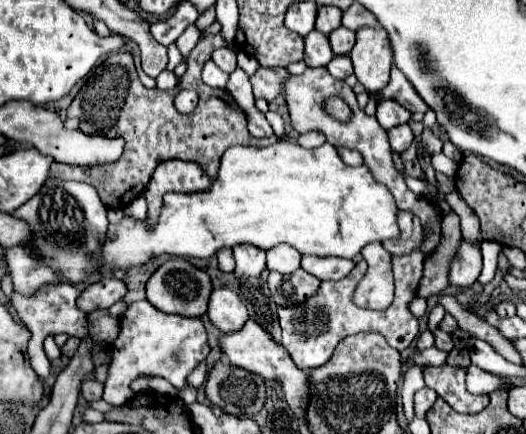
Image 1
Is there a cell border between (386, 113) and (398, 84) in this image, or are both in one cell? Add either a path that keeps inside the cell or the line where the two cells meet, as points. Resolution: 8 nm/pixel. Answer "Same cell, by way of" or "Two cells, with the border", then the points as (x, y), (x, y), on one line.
Two cells, with the border (378, 102), (382, 102), (385, 100), (394, 100), (396, 101), (396, 103), (402, 105), (404, 109), (407, 109), (411, 114)

